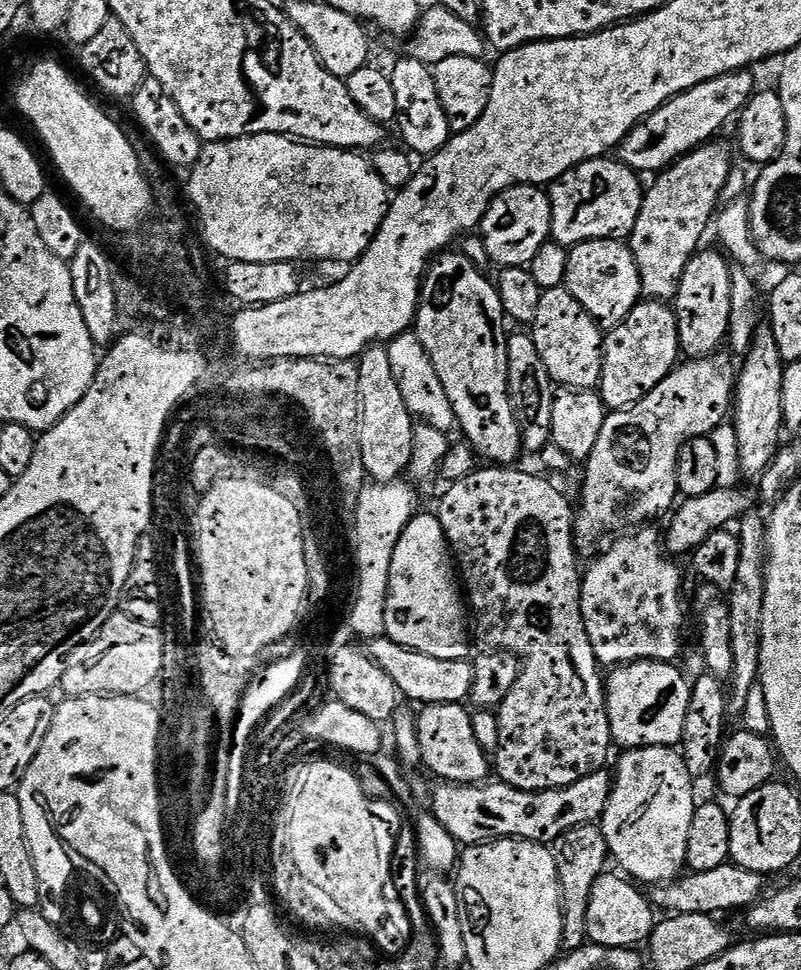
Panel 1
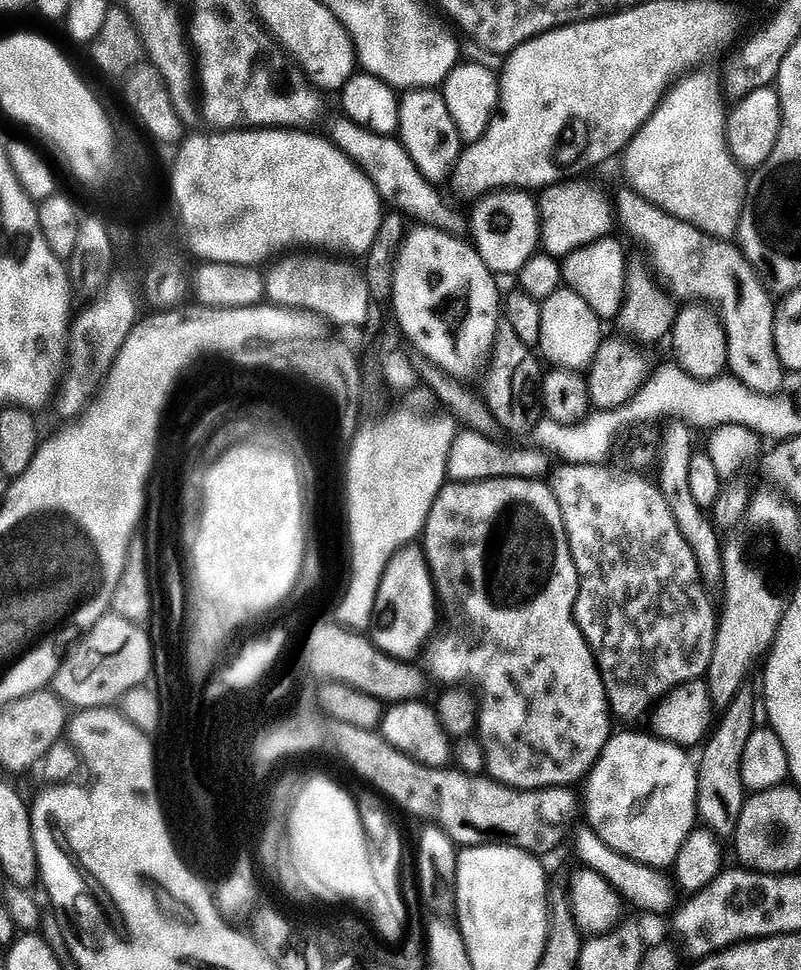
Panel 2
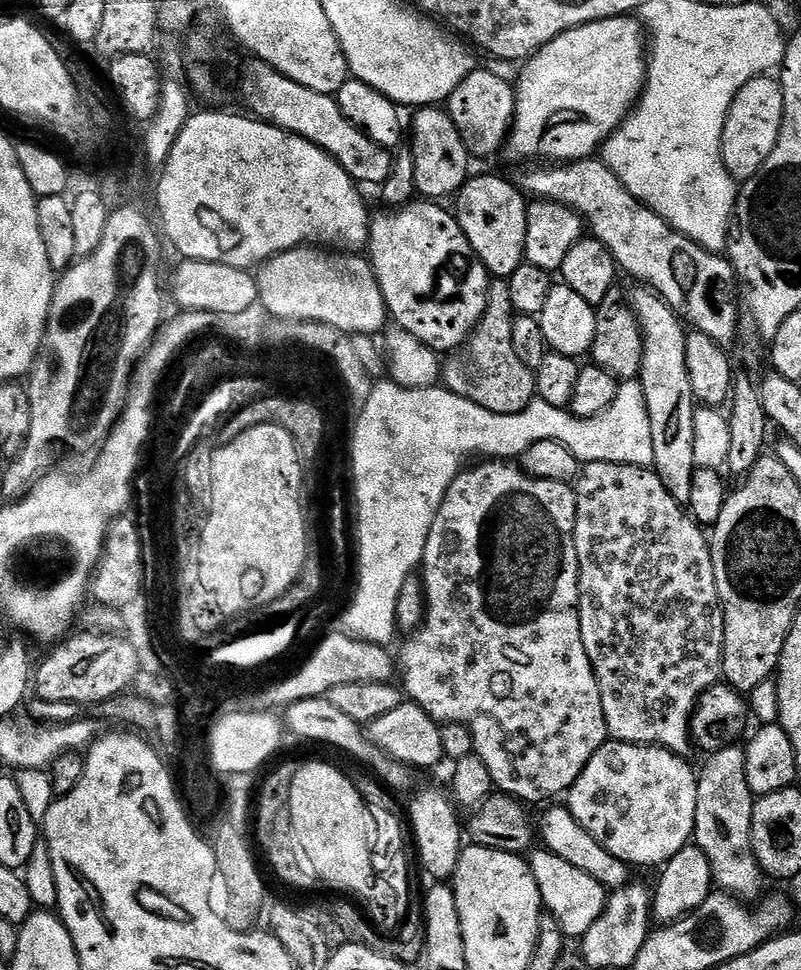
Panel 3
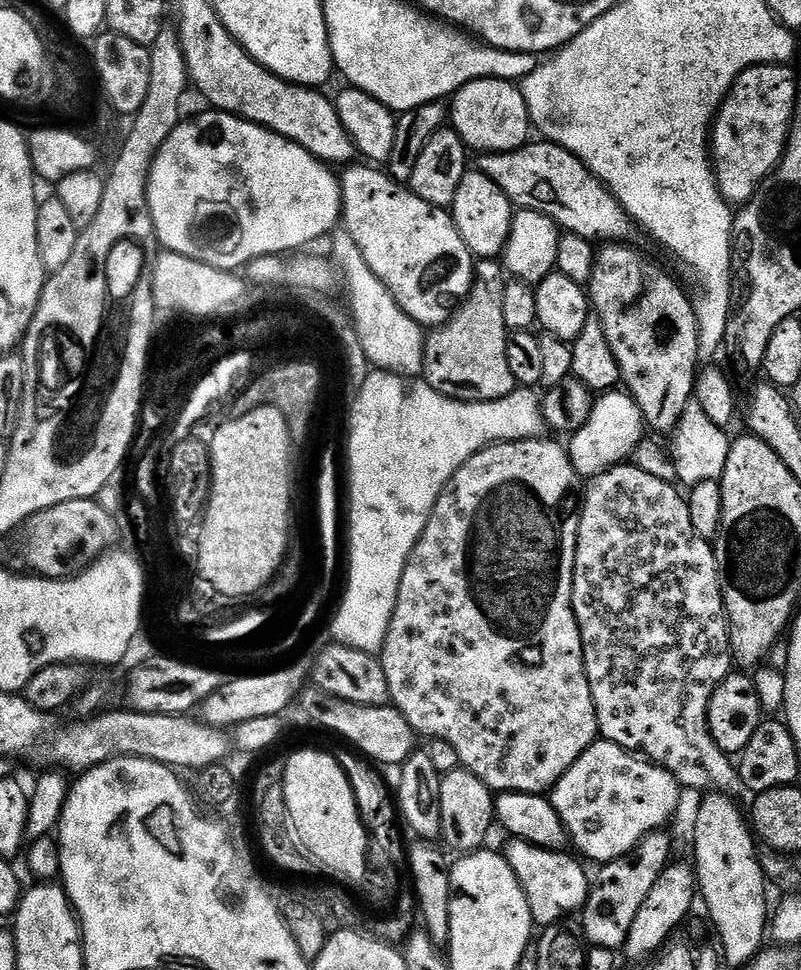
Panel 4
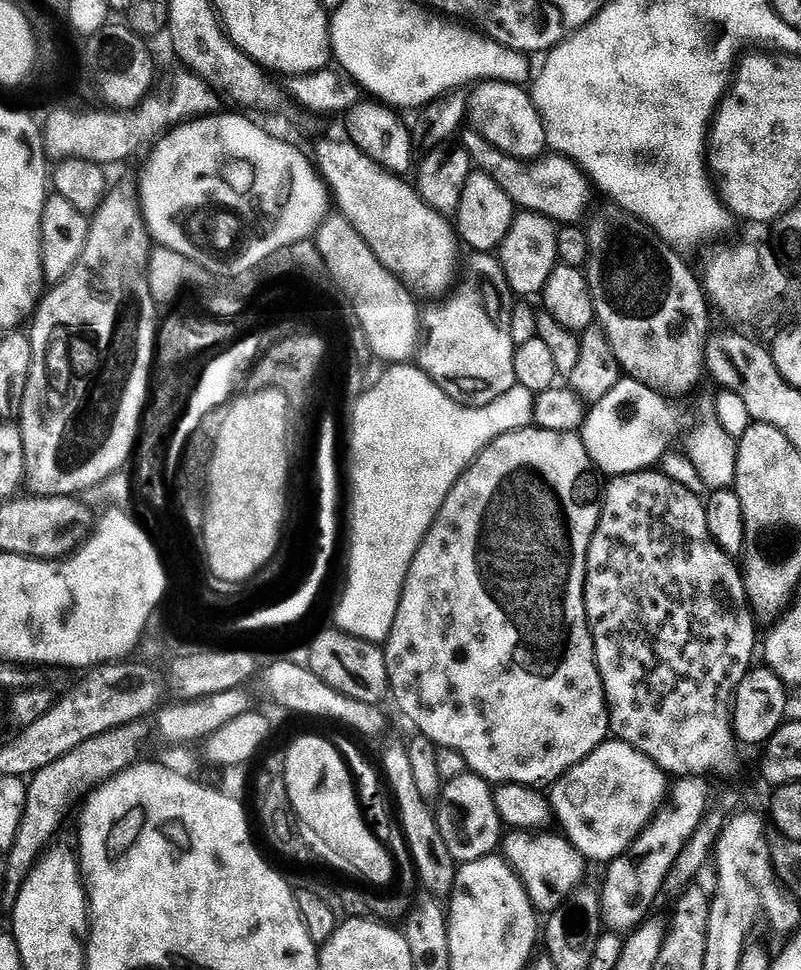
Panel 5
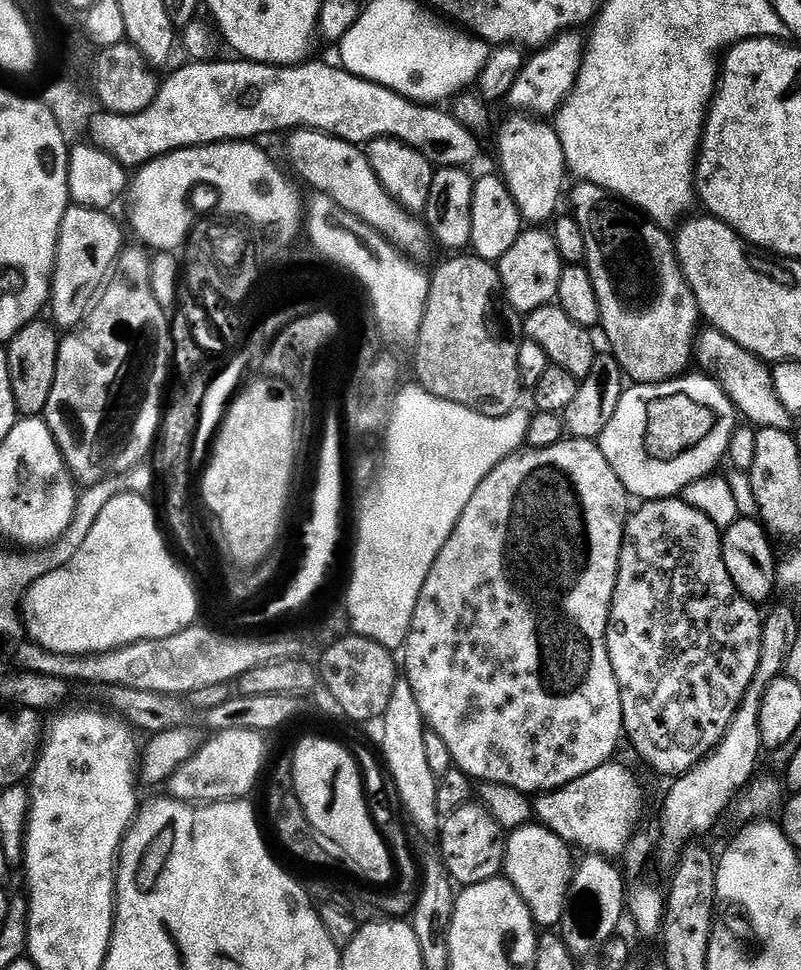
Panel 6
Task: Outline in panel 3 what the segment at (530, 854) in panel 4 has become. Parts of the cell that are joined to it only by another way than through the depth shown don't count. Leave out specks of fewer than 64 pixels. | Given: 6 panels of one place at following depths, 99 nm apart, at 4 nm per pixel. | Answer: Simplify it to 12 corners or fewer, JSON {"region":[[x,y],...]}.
{"region":[[547,850],[530,867],[565,937],[598,922],[609,889]]}

